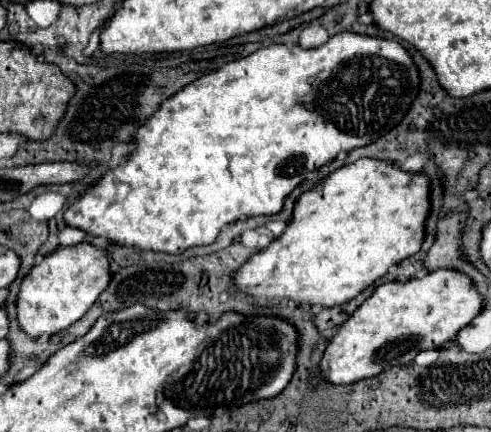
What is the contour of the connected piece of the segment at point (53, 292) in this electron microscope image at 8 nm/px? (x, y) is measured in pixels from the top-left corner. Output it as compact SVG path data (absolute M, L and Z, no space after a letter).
M90 242L60 246L52 254L44 256L44 260L36 264L30 270L30 274L22 280L16 302L18 322L22 330L32 338L66 330L90 310L90 306L98 300L102 290L106 290L110 280L110 256L104 248L98 248Z

